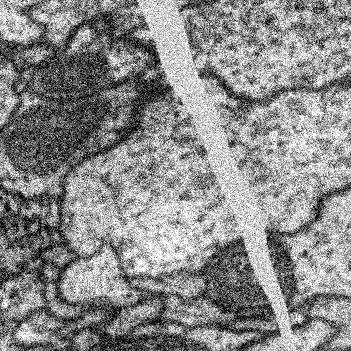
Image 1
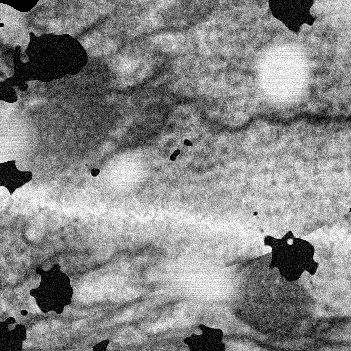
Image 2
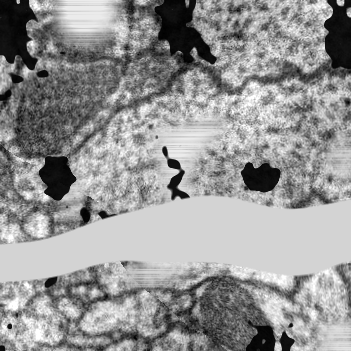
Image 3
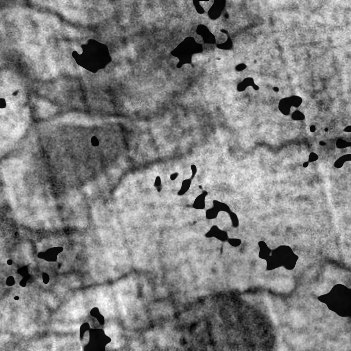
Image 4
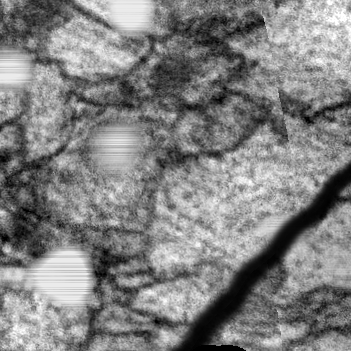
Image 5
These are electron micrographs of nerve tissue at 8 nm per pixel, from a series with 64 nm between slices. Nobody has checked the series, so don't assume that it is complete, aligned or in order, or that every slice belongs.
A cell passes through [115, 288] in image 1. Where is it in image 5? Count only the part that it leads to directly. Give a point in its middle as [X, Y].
[194, 300]

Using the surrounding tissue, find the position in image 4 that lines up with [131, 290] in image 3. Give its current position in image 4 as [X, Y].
[108, 279]

